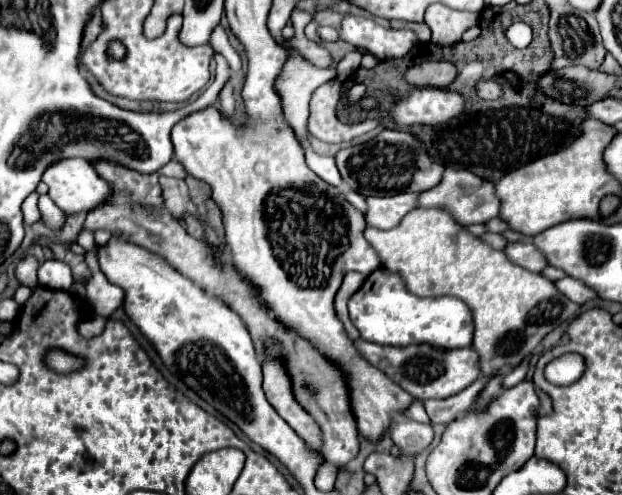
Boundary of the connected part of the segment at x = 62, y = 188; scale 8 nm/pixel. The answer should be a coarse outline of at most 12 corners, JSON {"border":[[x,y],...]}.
{"border":[[78,158],[44,172],[66,214],[108,204],[116,188]]}

